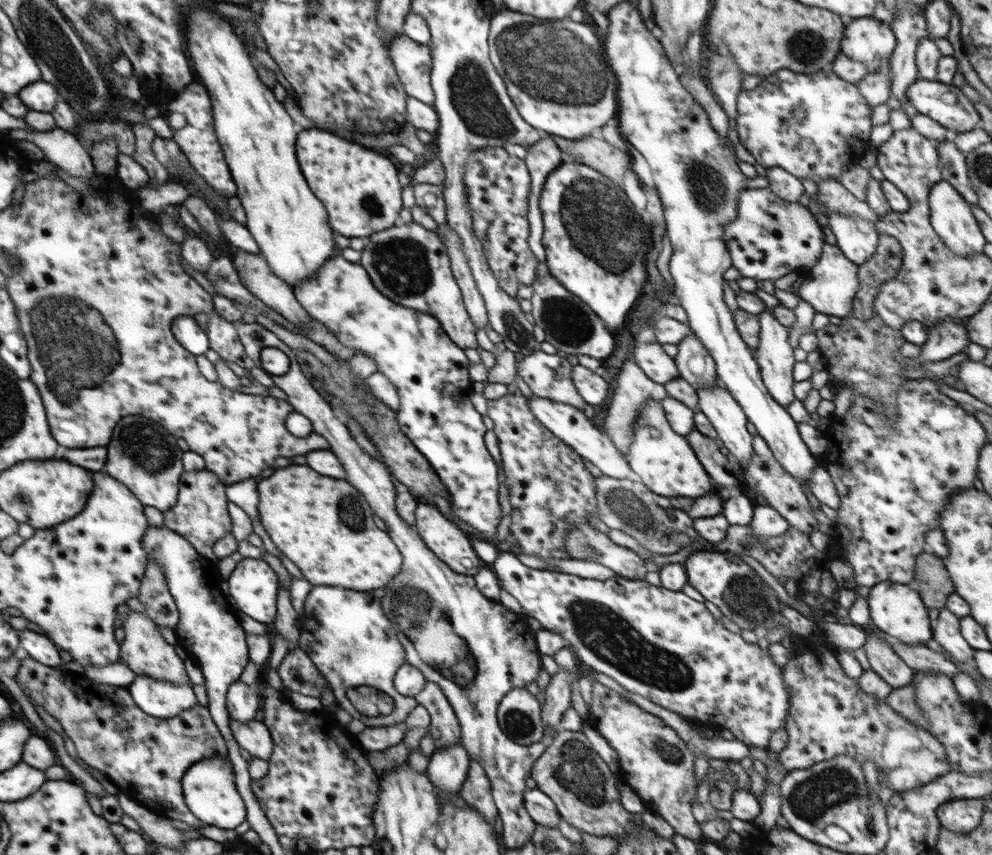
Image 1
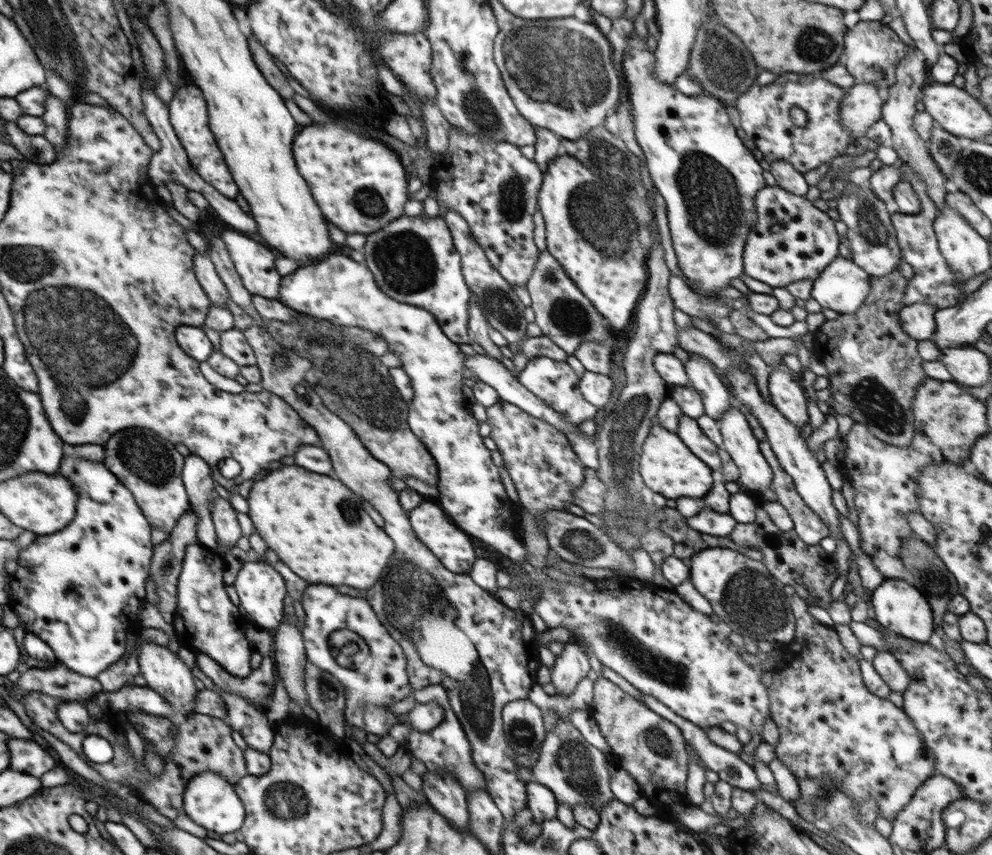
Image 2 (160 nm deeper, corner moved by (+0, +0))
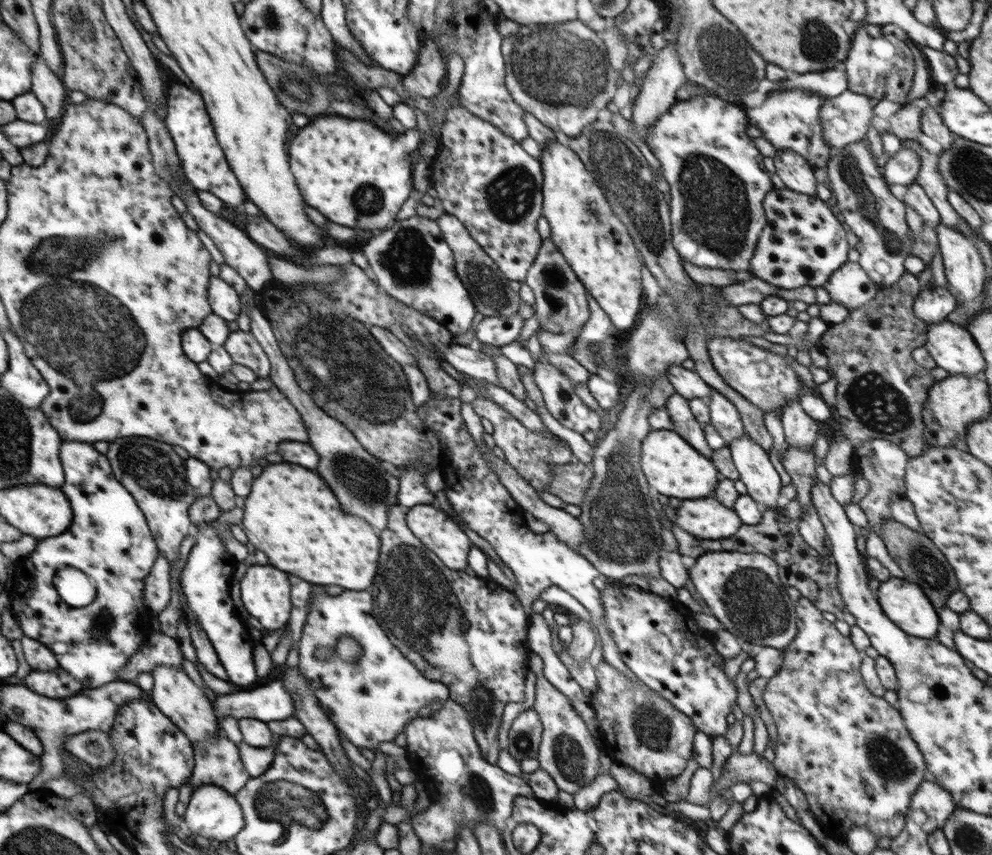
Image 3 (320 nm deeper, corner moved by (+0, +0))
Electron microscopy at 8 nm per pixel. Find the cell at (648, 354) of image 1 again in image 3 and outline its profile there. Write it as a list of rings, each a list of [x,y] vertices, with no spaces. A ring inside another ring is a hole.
[[[673,364],[666,372],[670,384],[676,393],[681,394],[688,401],[693,398],[707,398],[711,395],[711,386],[708,386],[697,374],[695,370],[688,370],[680,364]]]

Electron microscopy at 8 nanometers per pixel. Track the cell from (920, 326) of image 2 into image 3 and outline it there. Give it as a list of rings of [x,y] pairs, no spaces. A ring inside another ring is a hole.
[[[935,284],[921,289],[913,306],[914,314],[927,326],[942,322],[956,309],[957,302],[953,294]]]

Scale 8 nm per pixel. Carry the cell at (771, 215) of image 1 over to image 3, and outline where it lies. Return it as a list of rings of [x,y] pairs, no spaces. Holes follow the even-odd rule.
[[[788,187],[773,188],[768,191],[763,202],[767,223],[763,226],[755,253],[751,260],[751,270],[759,279],[786,290],[799,286],[824,286],[830,275],[848,261],[850,246],[846,239],[846,230],[834,212],[817,195],[797,193]]]

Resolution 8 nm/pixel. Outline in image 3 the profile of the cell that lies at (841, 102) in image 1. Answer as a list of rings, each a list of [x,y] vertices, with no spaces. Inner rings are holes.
[[[777,90],[766,97],[766,100],[758,106],[742,106],[749,124],[758,127],[762,131],[762,137],[766,138],[777,149],[790,149],[794,153],[801,154],[814,168],[825,168],[832,150],[823,137],[820,122],[820,109],[826,97],[806,90]]]

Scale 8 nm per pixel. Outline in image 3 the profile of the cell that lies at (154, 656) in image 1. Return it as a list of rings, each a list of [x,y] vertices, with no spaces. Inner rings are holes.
[[[157,666],[150,672],[154,687],[150,697],[154,704],[189,738],[191,742],[204,741],[217,734],[219,721],[213,704],[202,690],[190,680],[183,670],[175,666]]]

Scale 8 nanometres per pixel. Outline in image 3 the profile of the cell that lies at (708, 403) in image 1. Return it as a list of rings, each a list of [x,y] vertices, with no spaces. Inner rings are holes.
[[[748,434],[742,435],[727,446],[733,464],[750,495],[762,508],[778,510],[782,503],[781,478],[776,472],[769,454],[763,447],[754,443]]]

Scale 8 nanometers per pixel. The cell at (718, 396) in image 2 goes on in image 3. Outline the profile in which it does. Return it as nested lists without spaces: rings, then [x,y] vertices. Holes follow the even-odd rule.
[[[713,388],[708,398],[710,398],[710,400],[707,401],[708,410],[710,410],[710,423],[722,436],[727,446],[746,434],[744,424],[742,424],[742,420],[740,420],[740,414],[732,402],[728,401],[728,399],[717,390],[713,390]]]

